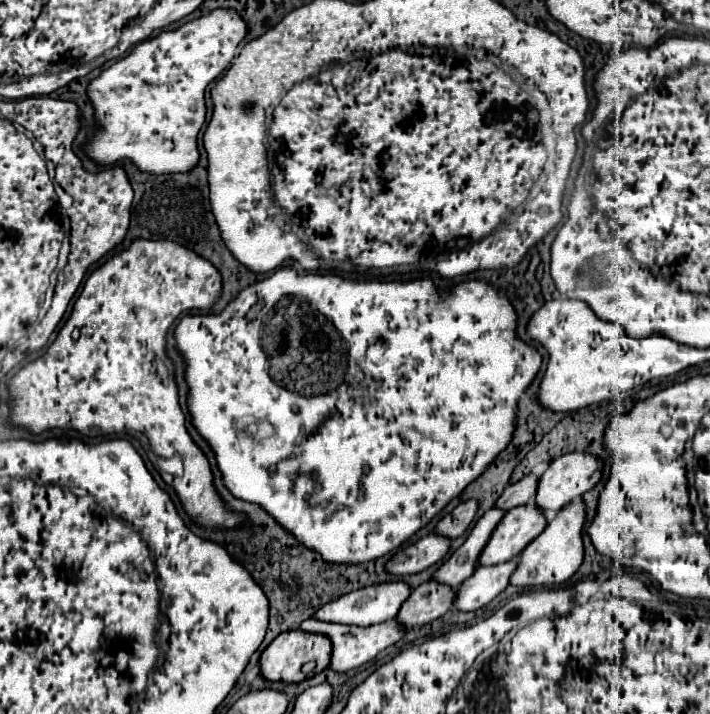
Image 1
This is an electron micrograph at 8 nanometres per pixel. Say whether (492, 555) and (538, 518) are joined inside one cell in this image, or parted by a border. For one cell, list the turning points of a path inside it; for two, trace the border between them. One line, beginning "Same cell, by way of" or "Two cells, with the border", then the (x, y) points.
Same cell, by way of (496, 554)

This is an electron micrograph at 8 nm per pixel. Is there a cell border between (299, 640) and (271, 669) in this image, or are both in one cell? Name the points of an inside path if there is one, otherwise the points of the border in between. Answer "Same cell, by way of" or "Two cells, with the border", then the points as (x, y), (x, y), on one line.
Same cell, by way of (282, 655)

